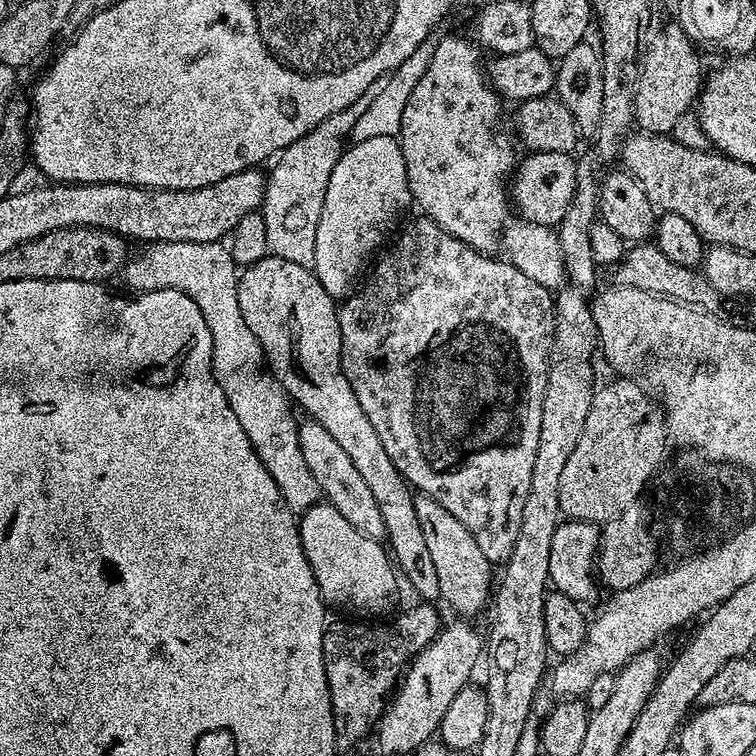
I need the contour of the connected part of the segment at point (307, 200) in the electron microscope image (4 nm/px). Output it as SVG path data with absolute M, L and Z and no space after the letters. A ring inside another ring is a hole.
M323 124L302 134L299 142L286 146L275 157L272 176L267 177L262 211L268 231L268 251L273 257L289 260L303 268L312 268L314 237L312 237L312 204L322 204L318 196L310 196L304 180L312 180L312 172L328 172L328 164L338 166L336 132L344 132L342 124Z

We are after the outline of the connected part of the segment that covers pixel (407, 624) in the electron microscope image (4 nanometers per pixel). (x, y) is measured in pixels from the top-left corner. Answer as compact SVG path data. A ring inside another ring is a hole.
M416 602L413 608L406 609L401 616L393 615L387 622L356 622L360 624L351 624L348 621L351 619L340 618L344 620L336 620L333 624L331 621L325 627L322 650L324 651L328 689L332 699L337 749L344 750L344 748L354 747L356 740L362 739L367 734L368 723L371 720L372 723L379 721L380 717L384 715L386 701L393 695L402 673L415 660L420 651L439 635L442 621L440 622L439 614L432 607L433 605L428 602Z

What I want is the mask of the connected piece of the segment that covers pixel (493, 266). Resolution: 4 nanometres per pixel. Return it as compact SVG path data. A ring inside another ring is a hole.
M419 219L397 238L396 245L373 266L368 281L366 276L363 283L339 305L342 370L366 418L370 418L378 438L382 438L382 446L386 446L390 462L398 466L404 479L417 493L434 498L434 502L450 510L450 514L454 514L454 518L458 518L458 522L462 522L462 526L474 534L474 542L478 542L488 561L500 566L507 561L516 545L526 494L534 474L534 458L538 454L538 438L542 430L542 402L548 385L548 357L552 351L552 336L556 332L556 302L546 286L540 286L528 278L507 259L495 260L495 255L476 252L470 245L439 228L433 220Z

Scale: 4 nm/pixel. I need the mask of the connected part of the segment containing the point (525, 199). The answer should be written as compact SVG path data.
M535 152L519 163L512 178L512 202L520 216L531 224L557 227L563 223L578 194L580 170L567 152Z

